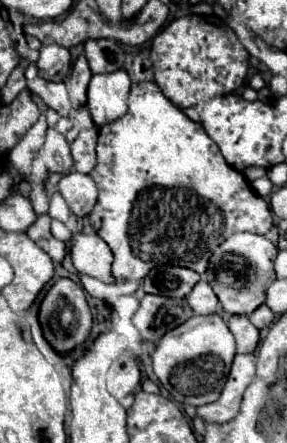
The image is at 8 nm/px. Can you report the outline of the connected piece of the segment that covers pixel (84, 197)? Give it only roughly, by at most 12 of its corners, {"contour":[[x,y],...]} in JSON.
{"contour":[[70,171],[58,183],[72,213],[90,213],[98,195],[94,179]]}

